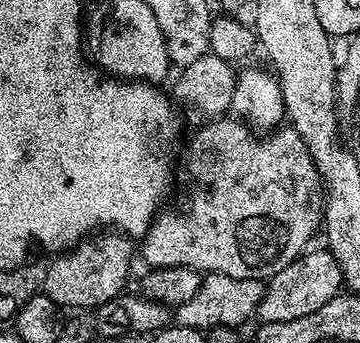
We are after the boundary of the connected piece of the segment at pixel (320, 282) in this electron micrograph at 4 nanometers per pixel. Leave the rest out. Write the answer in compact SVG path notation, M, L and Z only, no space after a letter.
M327 249L312 250L305 250L302 257L293 261L292 264L286 265L284 269L274 273L267 280L258 312L260 323L294 321L298 317L306 317L309 313L322 309L322 305L326 305L326 301L341 294L344 278L338 261Z

